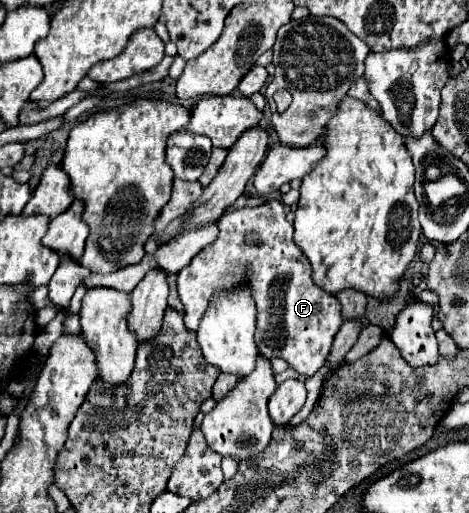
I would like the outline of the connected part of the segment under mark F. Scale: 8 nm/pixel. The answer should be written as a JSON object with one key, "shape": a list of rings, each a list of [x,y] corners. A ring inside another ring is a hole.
{"shape":[[[266,200],[256,208],[240,208],[232,214],[220,218],[218,224],[230,224],[230,234],[220,234],[218,240],[204,248],[194,260],[178,272],[178,294],[184,304],[184,324],[188,330],[198,330],[198,324],[210,302],[210,294],[216,286],[232,286],[238,280],[248,280],[252,284],[254,302],[258,308],[258,330],[256,330],[256,346],[266,358],[284,358],[290,368],[298,370],[302,376],[312,376],[324,364],[330,354],[332,340],[342,326],[342,306],[336,296],[330,292],[322,292],[312,280],[312,268],[300,248],[294,244],[294,228],[286,220],[286,212],[280,200]]]}

